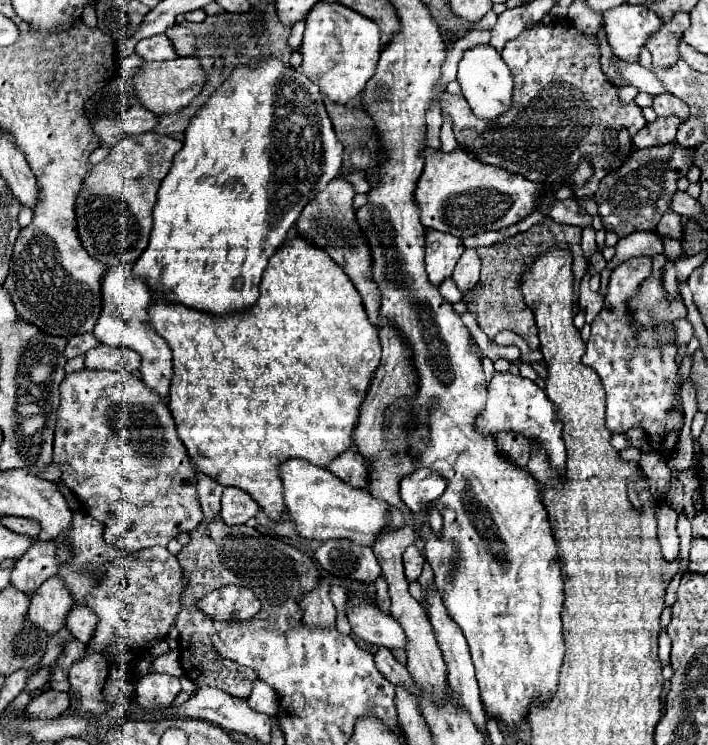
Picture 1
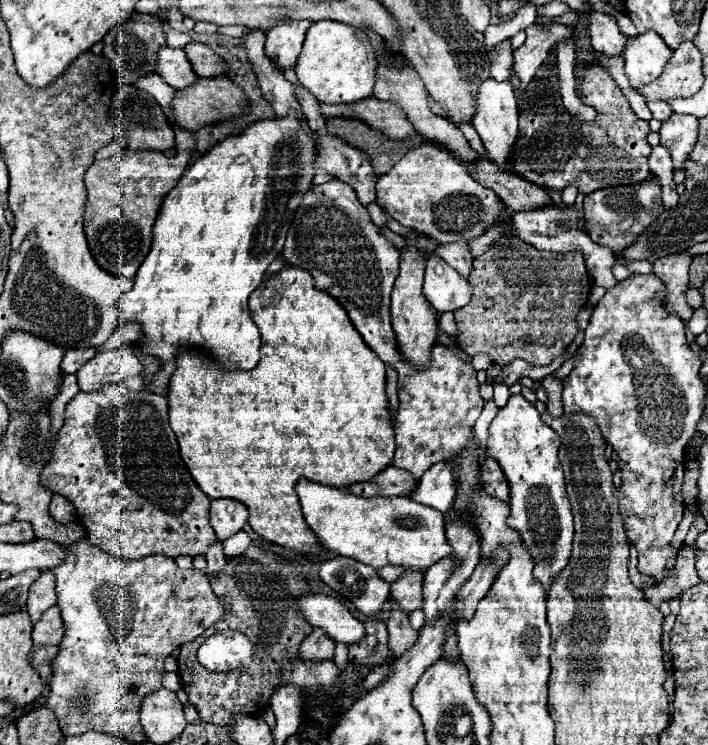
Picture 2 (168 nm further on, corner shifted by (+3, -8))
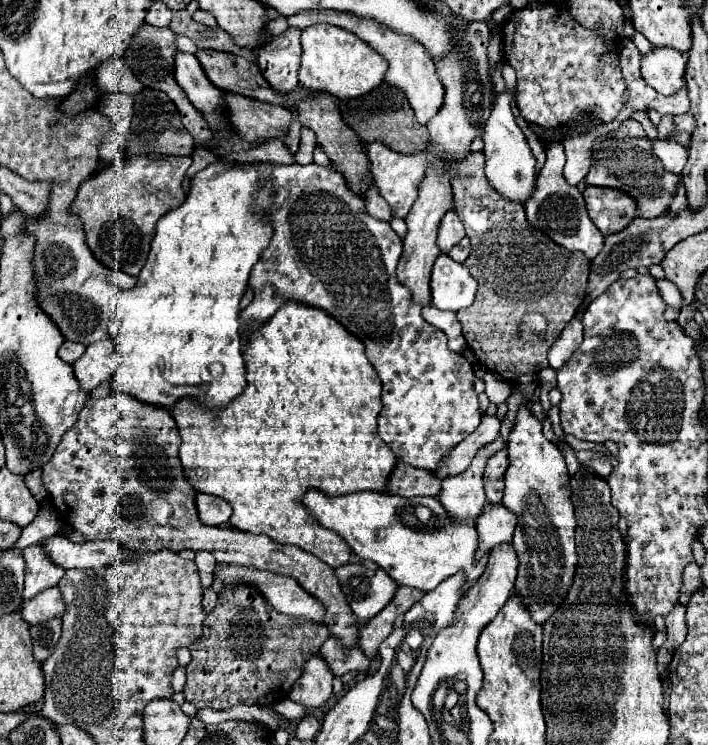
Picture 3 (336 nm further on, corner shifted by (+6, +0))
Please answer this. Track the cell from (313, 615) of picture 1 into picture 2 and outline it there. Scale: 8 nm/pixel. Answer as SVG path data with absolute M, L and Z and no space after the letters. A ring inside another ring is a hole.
M314 630L302 642L300 656L304 656L304 660L334 660L334 646L322 630Z

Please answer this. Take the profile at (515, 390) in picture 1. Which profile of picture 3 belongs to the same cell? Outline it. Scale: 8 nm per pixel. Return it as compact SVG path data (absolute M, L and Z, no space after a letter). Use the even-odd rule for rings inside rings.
M521 404L517 410L515 424L509 432L507 452L509 468L505 472L505 496L501 504L517 516L513 548L519 558L519 574L515 592L523 596L533 620L545 624L545 620L557 610L557 604L565 598L577 564L573 538L575 514L569 500L571 488L567 464L559 446L543 436L541 420L527 404Z

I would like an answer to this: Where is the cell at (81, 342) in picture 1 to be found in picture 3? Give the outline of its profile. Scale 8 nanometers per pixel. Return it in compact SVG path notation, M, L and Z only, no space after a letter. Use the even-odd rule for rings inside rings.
M63 342L63 346L59 348L59 358L67 364L73 364L77 358L81 358L85 352L85 346L79 342Z

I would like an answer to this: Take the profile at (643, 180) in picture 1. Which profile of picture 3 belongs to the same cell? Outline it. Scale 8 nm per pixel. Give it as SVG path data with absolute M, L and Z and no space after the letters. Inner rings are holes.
M587 186L583 192L589 218L601 230L603 236L621 232L637 216L635 198L617 188Z

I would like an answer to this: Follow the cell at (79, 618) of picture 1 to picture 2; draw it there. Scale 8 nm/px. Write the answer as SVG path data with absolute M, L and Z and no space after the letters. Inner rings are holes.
M58 606L48 608L44 616L34 624L32 640L36 646L48 646L48 644L60 644L64 638L64 622Z

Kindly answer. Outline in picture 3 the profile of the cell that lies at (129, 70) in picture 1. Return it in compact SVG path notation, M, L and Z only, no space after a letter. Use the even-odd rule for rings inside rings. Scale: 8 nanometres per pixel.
M129 156L125 160L117 160L103 168L101 172L95 172L89 180L85 180L73 200L71 212L83 218L85 226L85 238L93 252L93 256L107 268L121 270L129 276L137 276L147 260L147 252L151 246L151 240L155 236L155 222L169 210L175 208L175 204L181 204L185 198L183 190L183 176L187 168L191 166L191 156L161 156L161 158L149 158L149 156Z

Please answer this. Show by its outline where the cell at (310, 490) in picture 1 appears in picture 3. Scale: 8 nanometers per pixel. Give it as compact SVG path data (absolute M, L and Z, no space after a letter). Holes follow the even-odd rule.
M309 488L303 496L305 508L309 514L325 528L337 532L353 550L355 556L361 560L373 560L385 570L397 584L413 586L419 590L433 590L439 586L445 578L453 576L455 572L463 570L465 576L469 578L469 586L479 580L483 574L483 568L487 560L481 560L479 564L473 562L473 554L477 550L477 530L475 524L451 524L447 520L445 510L441 508L441 502L437 498L403 498L403 496L393 496L387 492L353 492L353 494L343 494L343 496L327 496L325 492L317 488ZM425 506L425 524L419 516L419 510Z

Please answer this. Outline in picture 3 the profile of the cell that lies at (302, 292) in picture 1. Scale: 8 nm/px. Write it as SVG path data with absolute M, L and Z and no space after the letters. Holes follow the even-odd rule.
M285 300L265 324L249 328L245 340L243 358L247 364L247 386L237 398L221 410L209 410L199 400L183 398L171 410L181 434L179 458L185 476L197 492L221 496L231 502L231 526L251 534L265 534L275 542L295 544L331 568L337 568L349 562L349 546L333 530L317 524L305 510L301 498L311 486L329 496L359 490L385 490L385 480L397 456L377 436L377 416L383 408L383 382L367 360L361 340L341 328L325 310L301 304L299 300Z

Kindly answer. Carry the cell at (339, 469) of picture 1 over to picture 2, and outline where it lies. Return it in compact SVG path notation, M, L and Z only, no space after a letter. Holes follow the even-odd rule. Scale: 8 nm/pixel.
M388 466L376 478L352 484L346 490L356 496L404 496L404 492L412 492L412 488L416 488L416 478L408 470Z

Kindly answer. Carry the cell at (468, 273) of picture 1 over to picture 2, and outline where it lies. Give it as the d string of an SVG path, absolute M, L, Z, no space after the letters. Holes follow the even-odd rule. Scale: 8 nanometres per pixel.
M458 240L458 242L452 242L452 244L440 244L432 254L444 258L464 278L468 278L468 274L472 270L472 256L470 256L466 240Z

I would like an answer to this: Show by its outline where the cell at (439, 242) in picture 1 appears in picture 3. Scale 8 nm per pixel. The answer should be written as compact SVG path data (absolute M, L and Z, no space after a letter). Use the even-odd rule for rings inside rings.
M447 254L437 256L433 264L433 272L431 272L431 304L435 308L459 312L461 308L467 308L469 304L473 304L475 290L477 290L477 282L463 264L451 260Z

